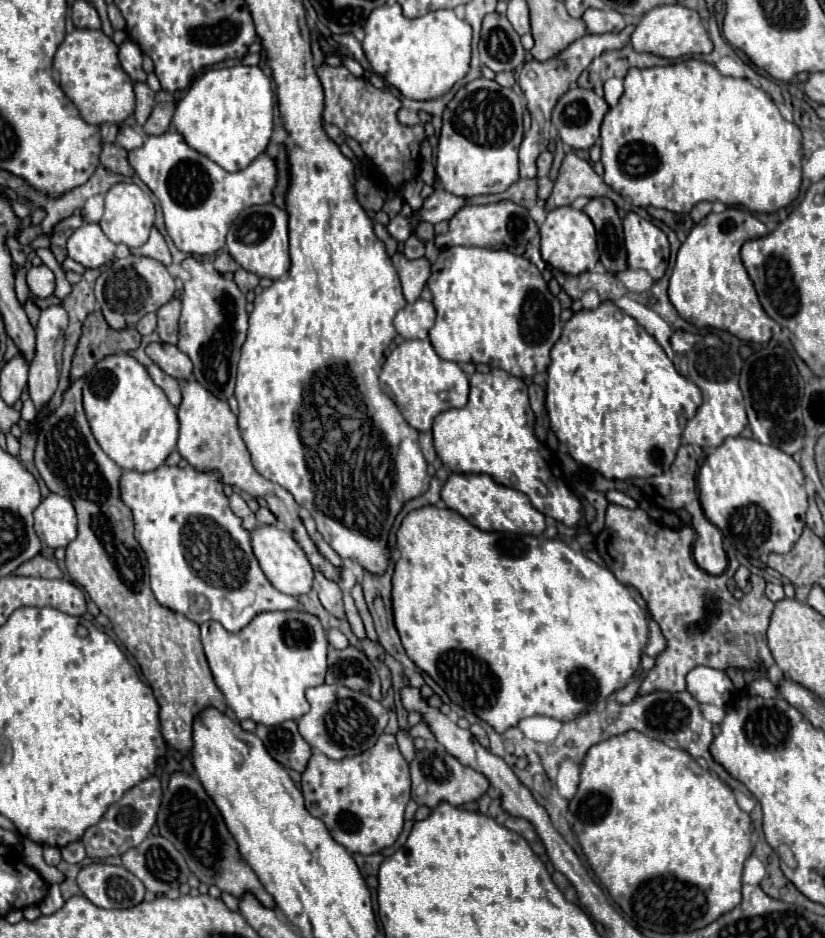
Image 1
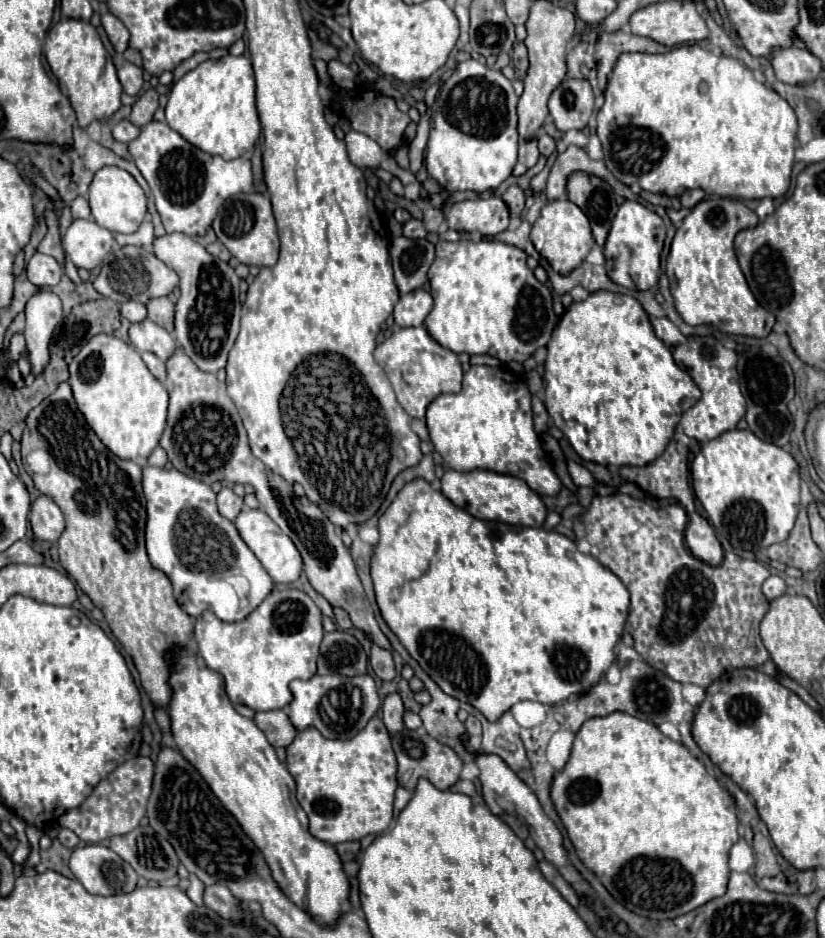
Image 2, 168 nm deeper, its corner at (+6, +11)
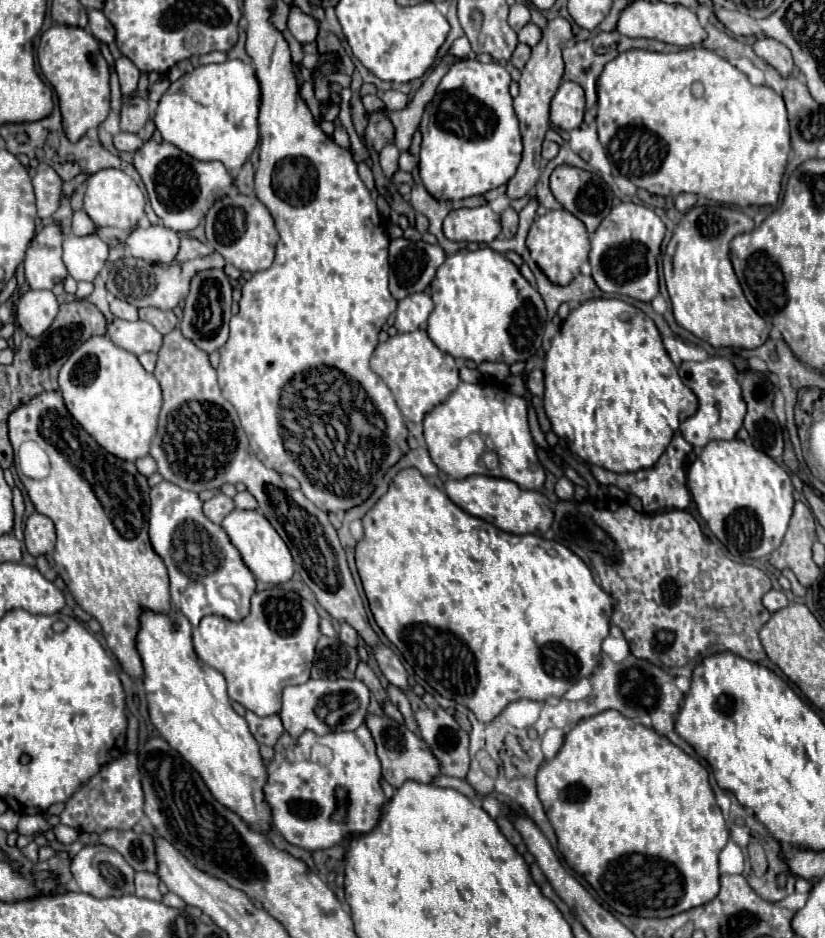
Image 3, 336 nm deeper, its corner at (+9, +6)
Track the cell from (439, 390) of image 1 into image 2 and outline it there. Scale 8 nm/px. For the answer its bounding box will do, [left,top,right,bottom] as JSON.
[375,327,463,419]

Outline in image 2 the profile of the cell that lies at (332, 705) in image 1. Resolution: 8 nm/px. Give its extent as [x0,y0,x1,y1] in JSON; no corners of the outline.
[289,675,381,739]

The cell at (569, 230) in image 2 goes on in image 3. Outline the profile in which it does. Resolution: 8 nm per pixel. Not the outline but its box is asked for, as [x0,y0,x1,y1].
[526,210,590,284]

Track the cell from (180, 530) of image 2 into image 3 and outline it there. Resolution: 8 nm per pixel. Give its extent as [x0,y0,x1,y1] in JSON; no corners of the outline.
[148,480,256,627]

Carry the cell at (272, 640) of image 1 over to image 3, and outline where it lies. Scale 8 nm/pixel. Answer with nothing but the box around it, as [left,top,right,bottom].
[194,588,320,716]

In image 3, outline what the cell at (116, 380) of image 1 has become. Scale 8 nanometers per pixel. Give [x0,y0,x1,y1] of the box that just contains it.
[58,336,162,462]

